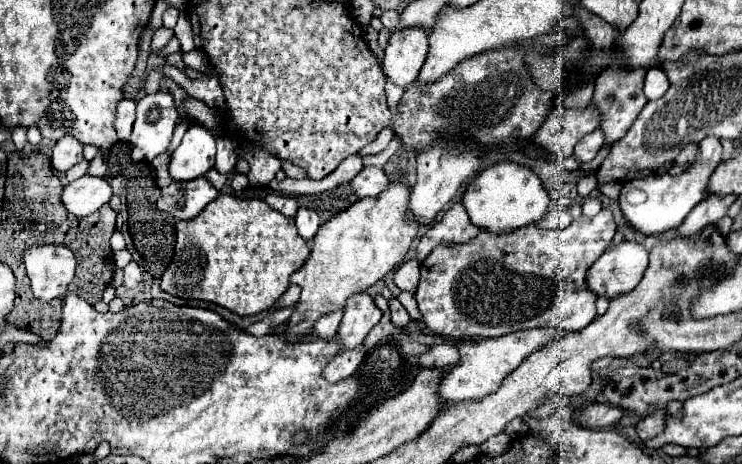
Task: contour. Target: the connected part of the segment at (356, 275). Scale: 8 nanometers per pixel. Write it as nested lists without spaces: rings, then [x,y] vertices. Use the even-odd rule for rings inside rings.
[[[391,180],[381,196],[357,200],[319,228],[311,240],[311,256],[291,276],[291,284],[301,286],[301,296],[293,316],[289,318],[289,338],[295,340],[301,334],[309,334],[313,322],[321,314],[343,310],[353,292],[367,290],[403,262],[421,228],[417,222],[405,218],[405,210],[409,210],[409,188],[411,184],[403,180]]]

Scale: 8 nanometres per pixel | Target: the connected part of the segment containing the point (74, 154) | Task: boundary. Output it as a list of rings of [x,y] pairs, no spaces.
[[[61,138],[57,140],[53,152],[51,152],[51,164],[59,172],[67,172],[71,166],[83,160],[83,144],[77,142],[75,138]]]

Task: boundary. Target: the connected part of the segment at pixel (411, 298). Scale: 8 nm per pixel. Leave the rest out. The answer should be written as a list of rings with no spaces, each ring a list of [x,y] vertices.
[[[402,291],[397,298],[401,304],[403,304],[407,312],[409,312],[409,315],[413,321],[418,322],[422,320],[414,294]]]

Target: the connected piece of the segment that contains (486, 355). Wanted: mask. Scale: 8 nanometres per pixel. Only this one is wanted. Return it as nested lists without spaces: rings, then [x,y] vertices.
[[[533,328],[533,330],[521,330],[513,334],[505,334],[501,338],[485,338],[479,342],[463,342],[459,344],[461,360],[455,366],[447,368],[447,374],[439,382],[439,396],[447,404],[461,404],[467,400],[481,400],[489,394],[493,394],[501,382],[539,346],[553,342],[555,338],[563,336],[563,330],[557,328]]]

